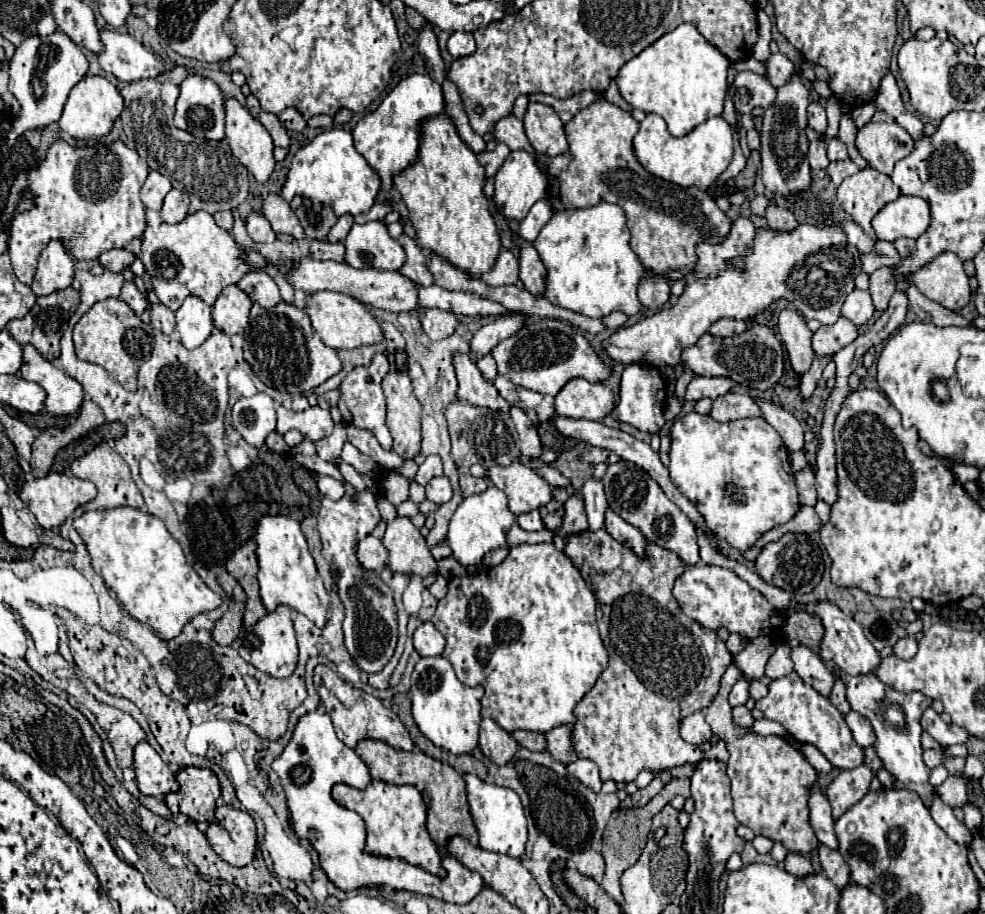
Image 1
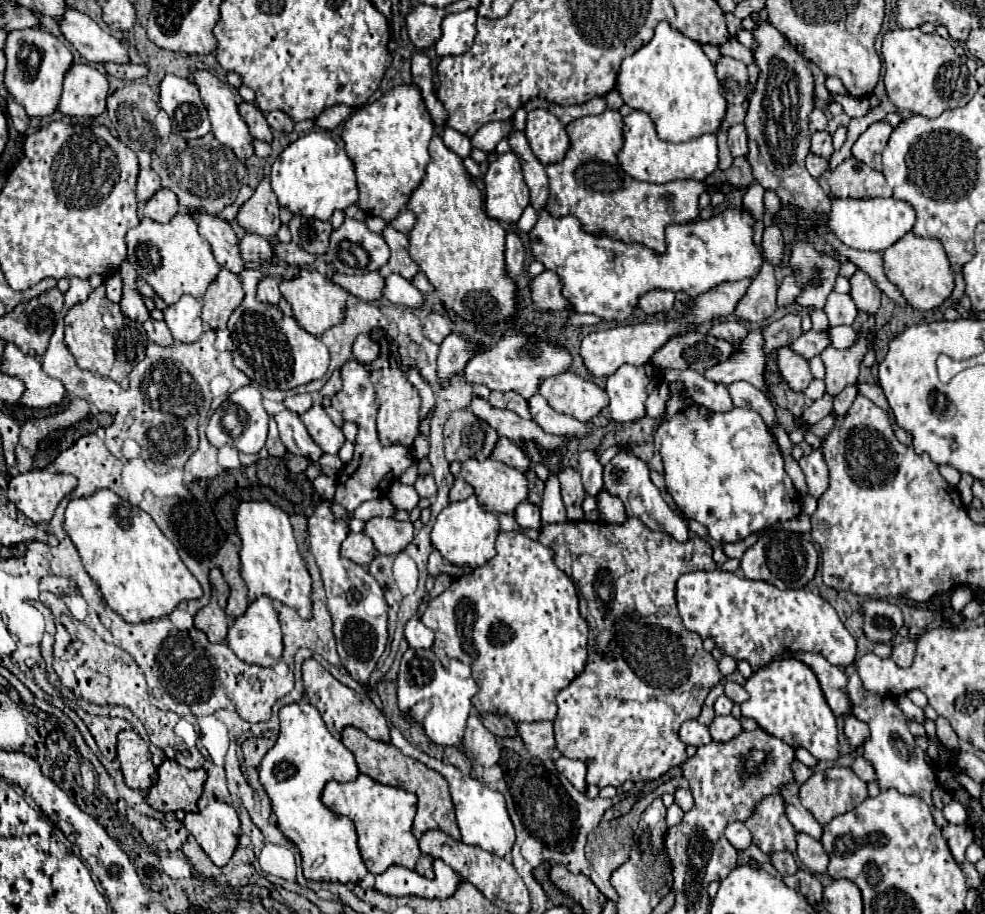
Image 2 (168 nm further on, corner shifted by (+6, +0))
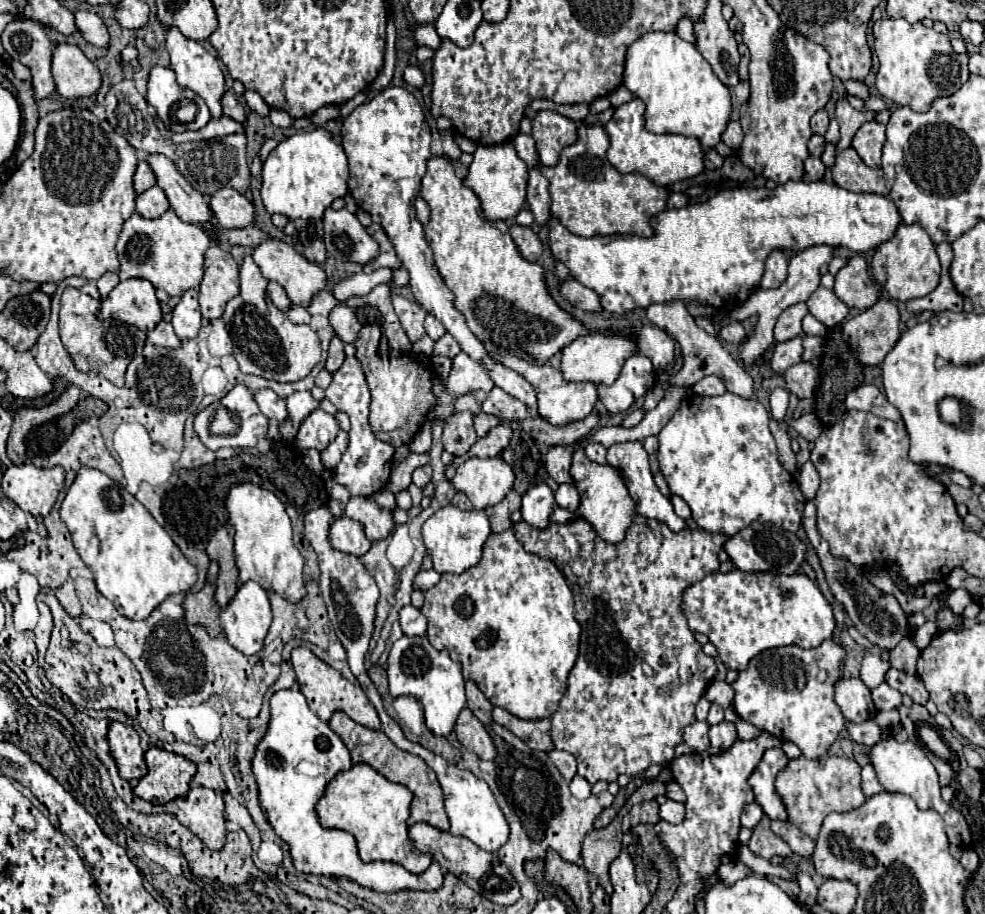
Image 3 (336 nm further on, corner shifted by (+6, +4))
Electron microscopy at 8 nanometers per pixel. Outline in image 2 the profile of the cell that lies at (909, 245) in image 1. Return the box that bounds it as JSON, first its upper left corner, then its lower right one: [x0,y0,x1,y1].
[882,231,954,309]

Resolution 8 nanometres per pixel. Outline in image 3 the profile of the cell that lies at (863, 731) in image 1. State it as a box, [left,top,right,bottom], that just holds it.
[846,719,882,747]

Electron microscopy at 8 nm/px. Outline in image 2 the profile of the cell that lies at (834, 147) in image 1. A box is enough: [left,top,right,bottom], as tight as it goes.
[810,131,832,159]

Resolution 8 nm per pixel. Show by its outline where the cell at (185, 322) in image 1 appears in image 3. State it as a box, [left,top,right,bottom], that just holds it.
[172,289,200,339]

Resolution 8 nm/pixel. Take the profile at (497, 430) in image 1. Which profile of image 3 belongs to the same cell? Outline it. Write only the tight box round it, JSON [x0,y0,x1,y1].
[442,411,476,457]

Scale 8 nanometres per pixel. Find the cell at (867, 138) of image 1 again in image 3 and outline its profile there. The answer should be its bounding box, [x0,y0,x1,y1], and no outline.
[852,121,886,167]

